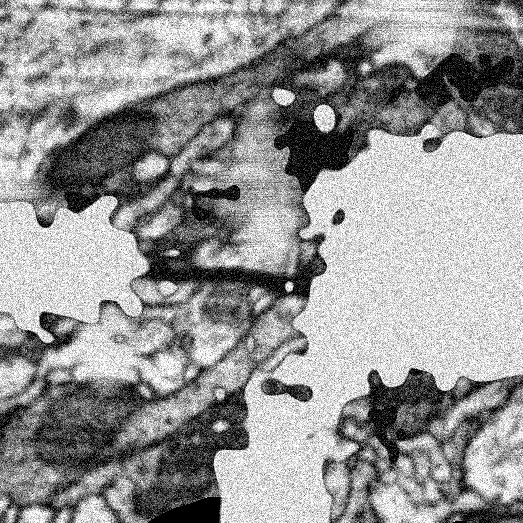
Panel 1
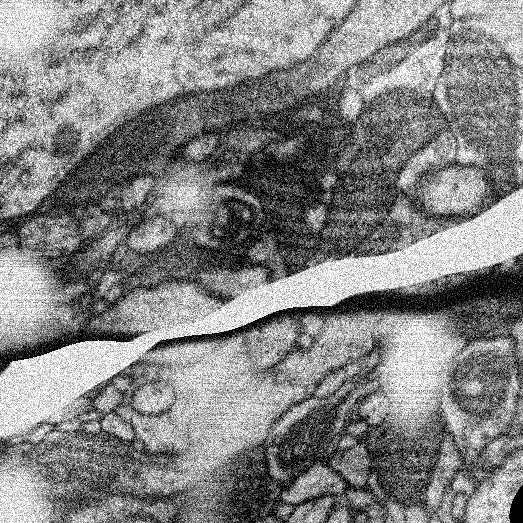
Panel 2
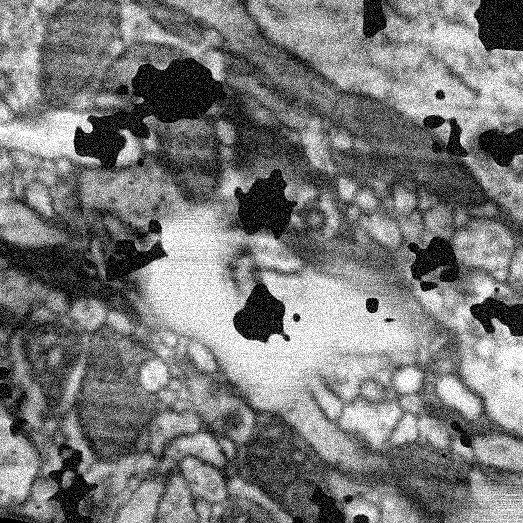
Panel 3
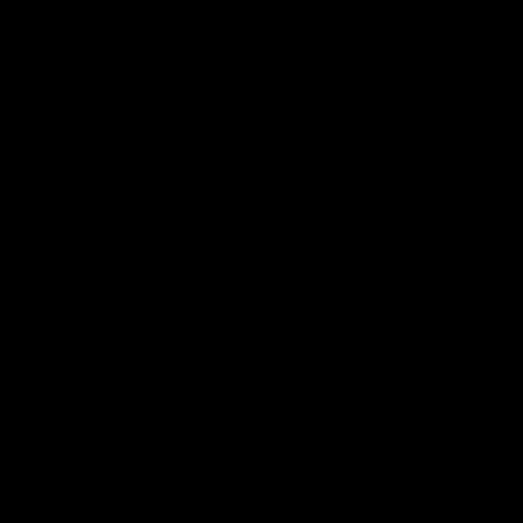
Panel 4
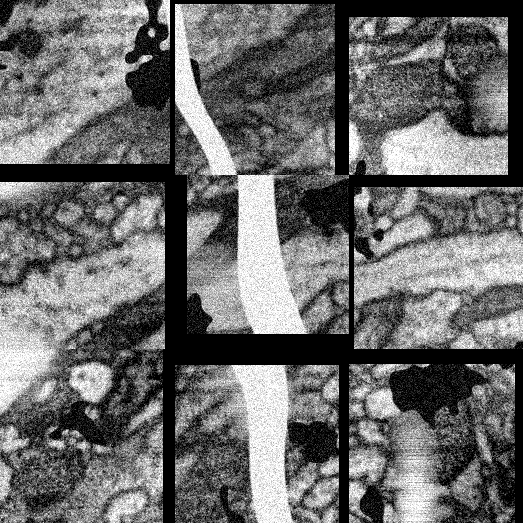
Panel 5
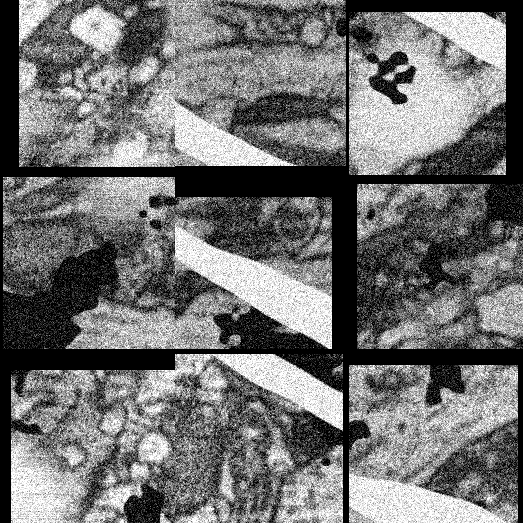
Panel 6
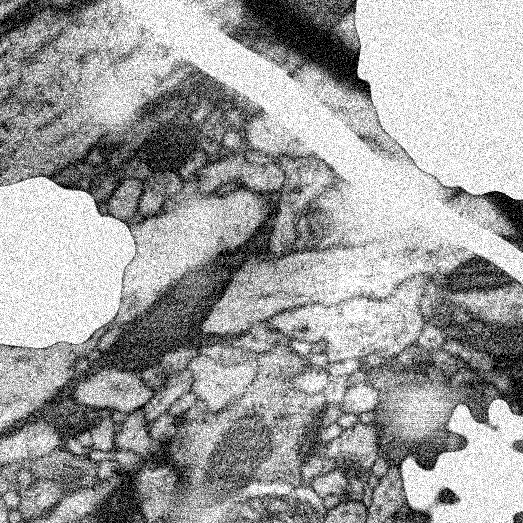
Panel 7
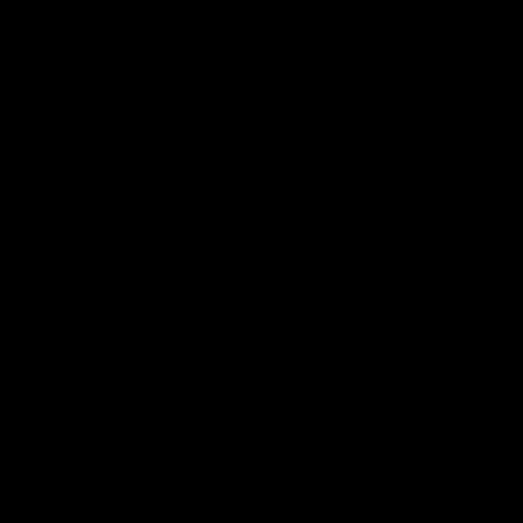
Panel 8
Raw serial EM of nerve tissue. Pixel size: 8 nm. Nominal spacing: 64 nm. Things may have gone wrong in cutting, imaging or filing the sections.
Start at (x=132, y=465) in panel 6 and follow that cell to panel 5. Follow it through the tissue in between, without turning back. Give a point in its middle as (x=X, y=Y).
(x=370, y=431)

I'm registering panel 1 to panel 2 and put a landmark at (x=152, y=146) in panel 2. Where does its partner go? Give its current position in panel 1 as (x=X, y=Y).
(x=164, y=126)

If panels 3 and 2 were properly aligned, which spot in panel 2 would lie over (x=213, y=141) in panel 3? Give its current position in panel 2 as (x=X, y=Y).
(x=341, y=189)

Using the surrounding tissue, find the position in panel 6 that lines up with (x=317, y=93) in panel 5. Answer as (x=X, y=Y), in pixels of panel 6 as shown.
(x=474, y=272)

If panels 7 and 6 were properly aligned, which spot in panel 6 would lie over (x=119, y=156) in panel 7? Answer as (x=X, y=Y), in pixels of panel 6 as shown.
(x=468, y=475)

